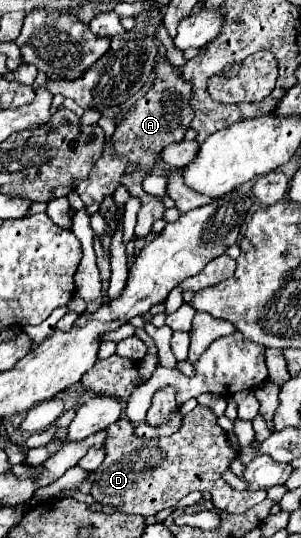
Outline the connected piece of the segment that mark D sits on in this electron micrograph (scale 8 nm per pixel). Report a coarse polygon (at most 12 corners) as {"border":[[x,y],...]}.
{"border":[[196,406],[168,438],[110,426],[92,498],[156,516],[194,490],[246,512],[266,492],[236,492],[238,456],[218,416]]}

